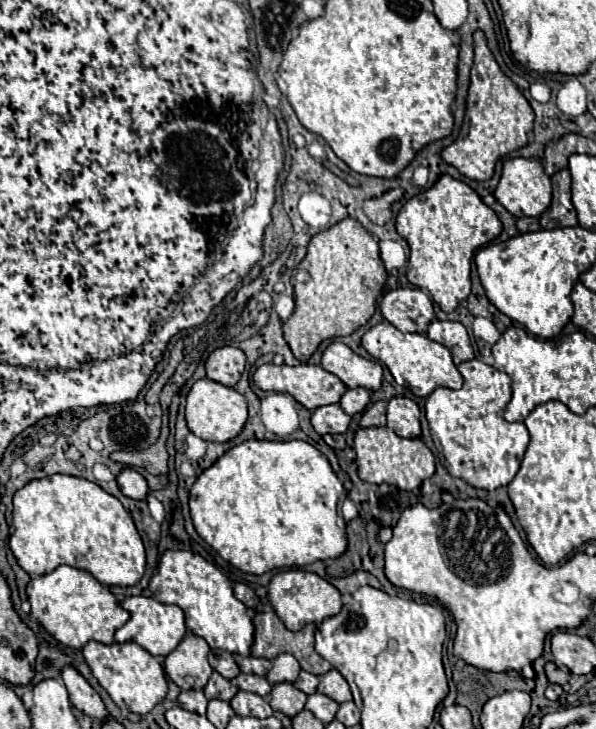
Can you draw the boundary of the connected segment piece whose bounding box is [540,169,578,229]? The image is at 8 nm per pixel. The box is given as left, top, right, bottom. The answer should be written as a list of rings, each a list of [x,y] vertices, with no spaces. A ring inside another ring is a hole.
[[[562,169],[552,175],[552,203],[550,203],[548,211],[544,211],[540,215],[540,225],[544,229],[578,225],[576,211],[570,201],[570,173],[568,173],[568,169]]]

